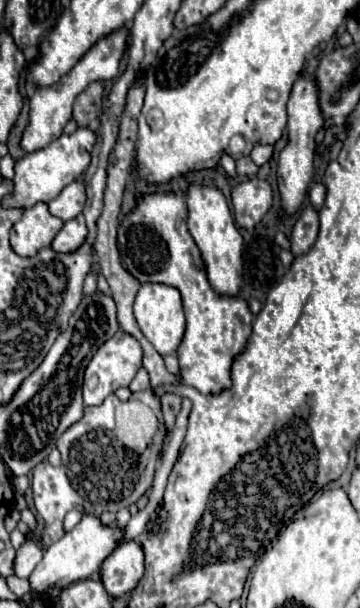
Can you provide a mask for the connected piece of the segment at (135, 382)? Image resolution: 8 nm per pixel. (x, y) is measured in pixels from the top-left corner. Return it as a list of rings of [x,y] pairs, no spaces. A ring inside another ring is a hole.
[[[140,369],[140,371],[136,373],[136,377],[132,379],[132,383],[130,383],[130,389],[132,389],[132,391],[142,391],[142,389],[148,389],[148,387],[150,387],[148,373],[146,373],[144,369]]]

